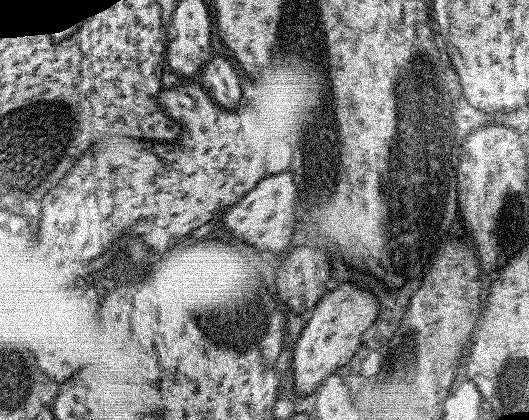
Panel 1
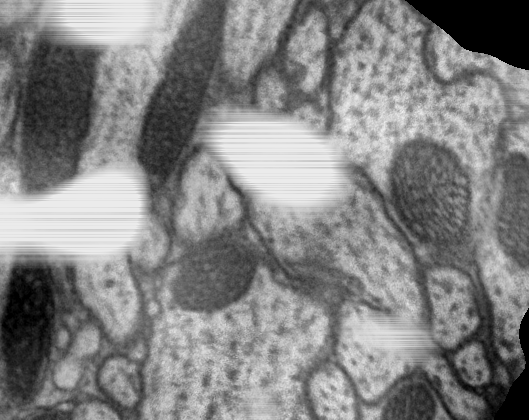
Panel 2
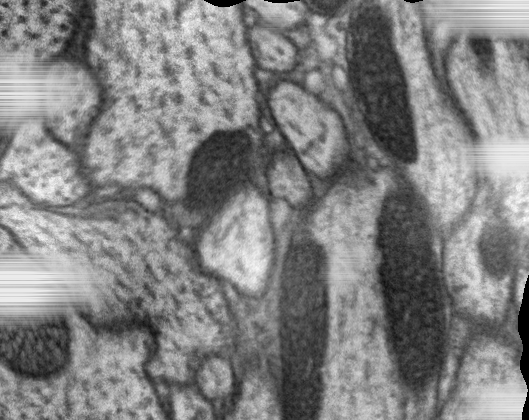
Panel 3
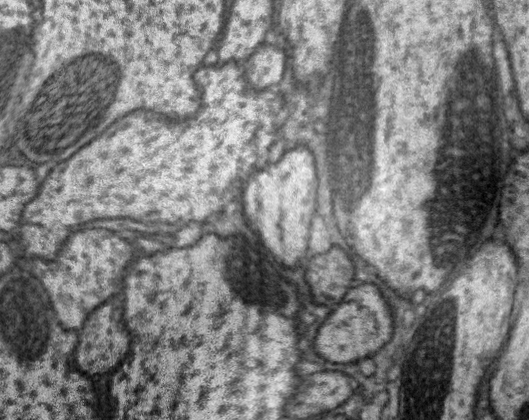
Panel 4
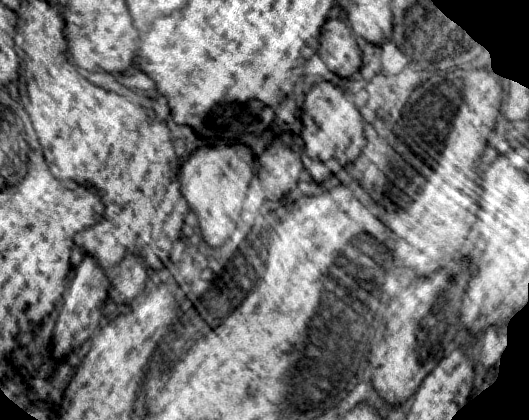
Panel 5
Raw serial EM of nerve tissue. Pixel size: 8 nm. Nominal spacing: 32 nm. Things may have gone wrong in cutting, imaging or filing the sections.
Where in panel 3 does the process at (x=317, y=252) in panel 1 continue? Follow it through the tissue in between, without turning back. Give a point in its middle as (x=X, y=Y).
(x=287, y=178)

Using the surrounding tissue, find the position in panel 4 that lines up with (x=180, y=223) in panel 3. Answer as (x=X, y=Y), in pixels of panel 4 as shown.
(x=225, y=213)

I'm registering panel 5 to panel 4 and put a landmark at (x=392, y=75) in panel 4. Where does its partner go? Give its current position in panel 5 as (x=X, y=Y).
(x=218, y=352)

